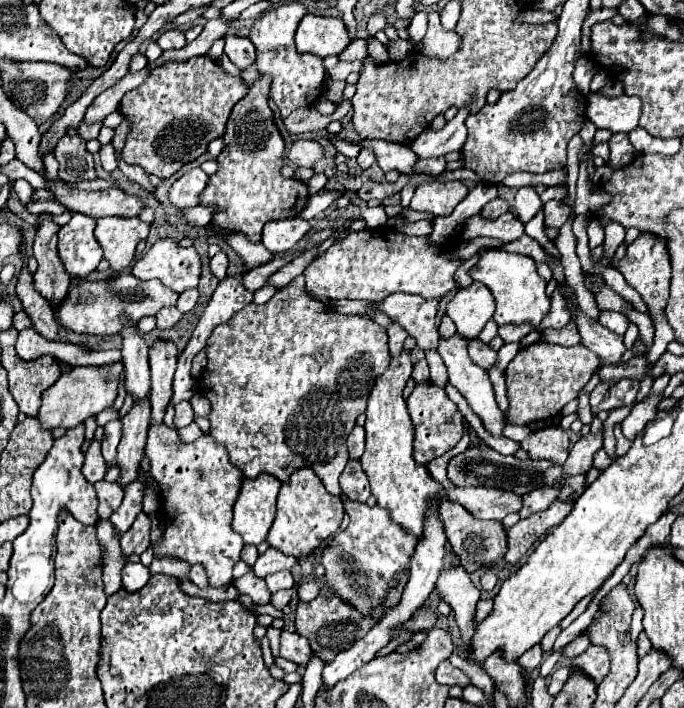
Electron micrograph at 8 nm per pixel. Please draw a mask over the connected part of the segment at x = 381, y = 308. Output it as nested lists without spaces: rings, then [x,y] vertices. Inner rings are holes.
[[[391,294],[383,302],[375,302],[369,310],[383,312],[393,322],[401,324],[401,328],[415,338],[421,350],[437,350],[439,332],[435,326],[439,300],[423,300],[411,294]]]

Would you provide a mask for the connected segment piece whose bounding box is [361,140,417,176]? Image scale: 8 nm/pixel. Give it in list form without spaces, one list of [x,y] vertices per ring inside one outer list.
[[[363,140],[361,144],[365,148],[375,148],[377,163],[384,173],[399,170],[401,174],[413,174],[413,164],[417,156],[407,144],[395,144],[387,140]]]

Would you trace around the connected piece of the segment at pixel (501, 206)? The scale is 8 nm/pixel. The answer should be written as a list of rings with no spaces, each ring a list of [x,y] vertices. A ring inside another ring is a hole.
[[[497,198],[497,200],[491,200],[491,202],[481,210],[481,216],[483,216],[483,218],[491,218],[491,220],[495,220],[495,218],[503,216],[503,214],[507,212],[507,208],[509,208],[509,204],[507,204],[505,200]]]

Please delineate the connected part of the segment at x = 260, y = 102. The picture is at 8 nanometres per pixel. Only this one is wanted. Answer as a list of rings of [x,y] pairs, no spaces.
[[[259,76],[255,80],[255,84],[249,88],[249,94],[235,104],[235,110],[231,112],[231,118],[227,120],[227,130],[223,134],[225,148],[215,158],[219,170],[213,176],[209,176],[205,190],[199,194],[201,206],[217,208],[217,212],[213,214],[213,220],[209,224],[213,230],[223,230],[227,234],[241,232],[241,234],[245,234],[245,238],[249,242],[261,242],[263,226],[269,220],[283,220],[283,218],[299,216],[309,200],[309,190],[301,180],[281,176],[281,168],[285,164],[285,140],[283,140],[281,132],[277,130],[277,126],[273,122],[273,112],[267,104],[269,102],[269,86],[271,86],[271,78]]]

